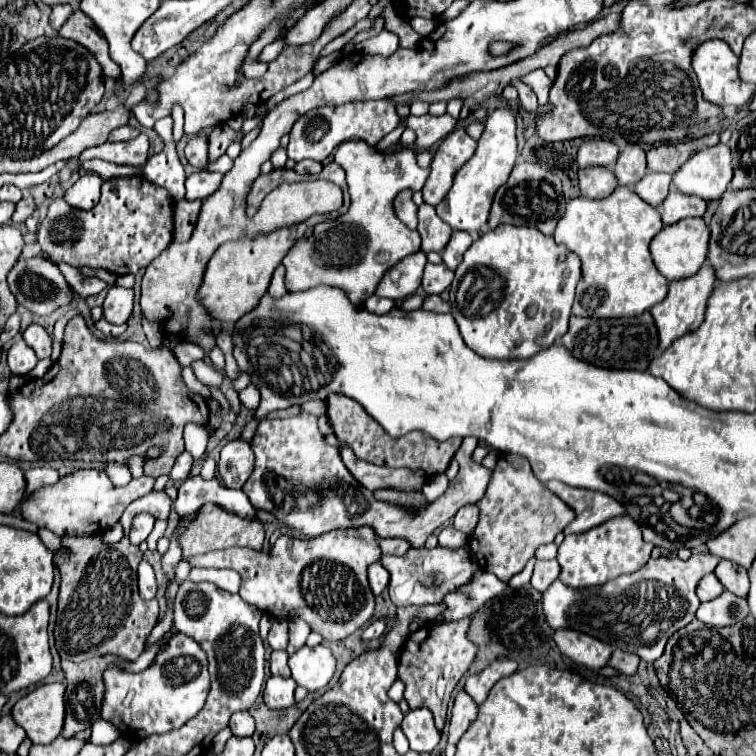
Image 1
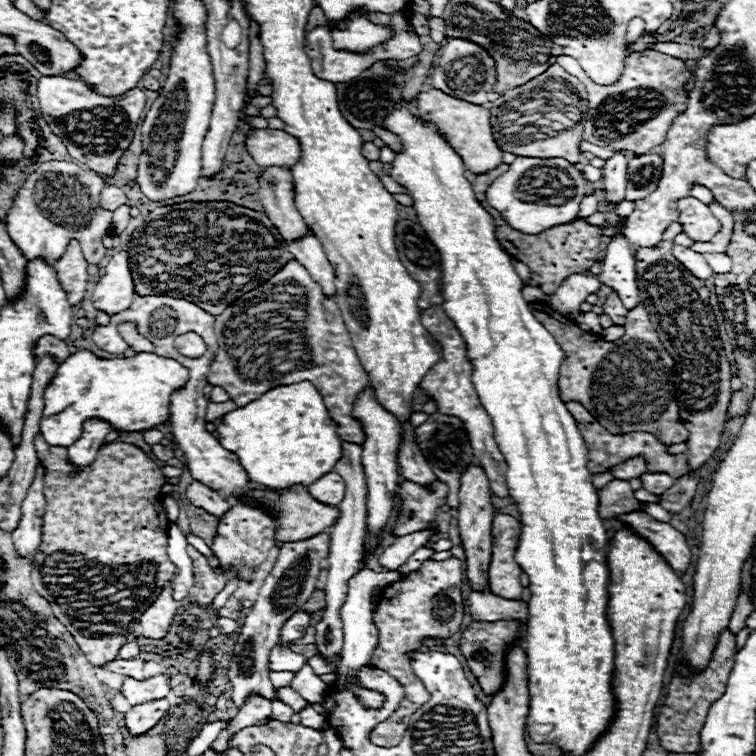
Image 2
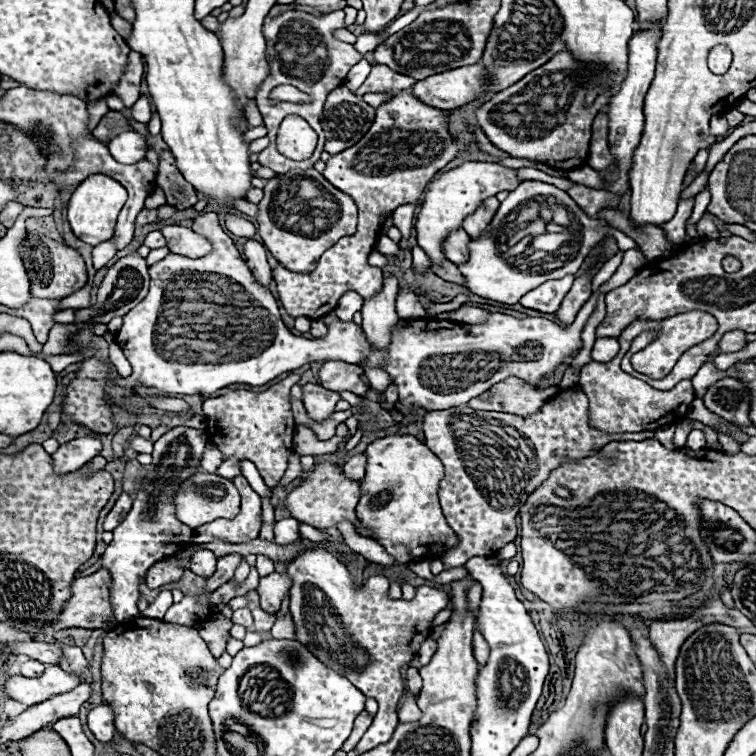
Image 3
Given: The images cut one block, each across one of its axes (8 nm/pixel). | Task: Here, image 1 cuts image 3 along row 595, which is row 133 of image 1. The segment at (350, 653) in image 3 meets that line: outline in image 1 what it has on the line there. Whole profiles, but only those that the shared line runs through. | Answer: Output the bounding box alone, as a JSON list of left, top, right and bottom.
[288,100,456,162]

